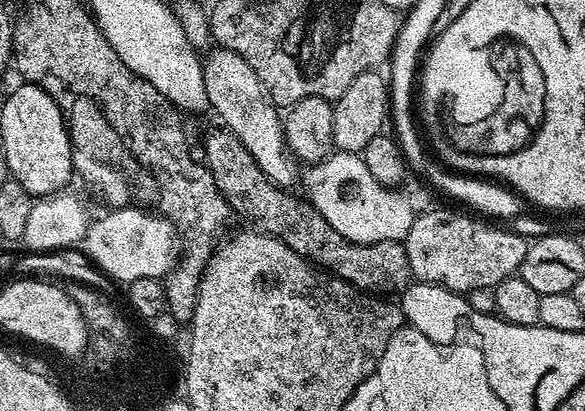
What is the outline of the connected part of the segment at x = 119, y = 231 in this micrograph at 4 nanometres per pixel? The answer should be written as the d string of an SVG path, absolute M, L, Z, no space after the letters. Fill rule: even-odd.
M114 207L87 226L80 248L111 282L129 283L149 277L165 278L180 260L180 234L169 217L142 207Z

